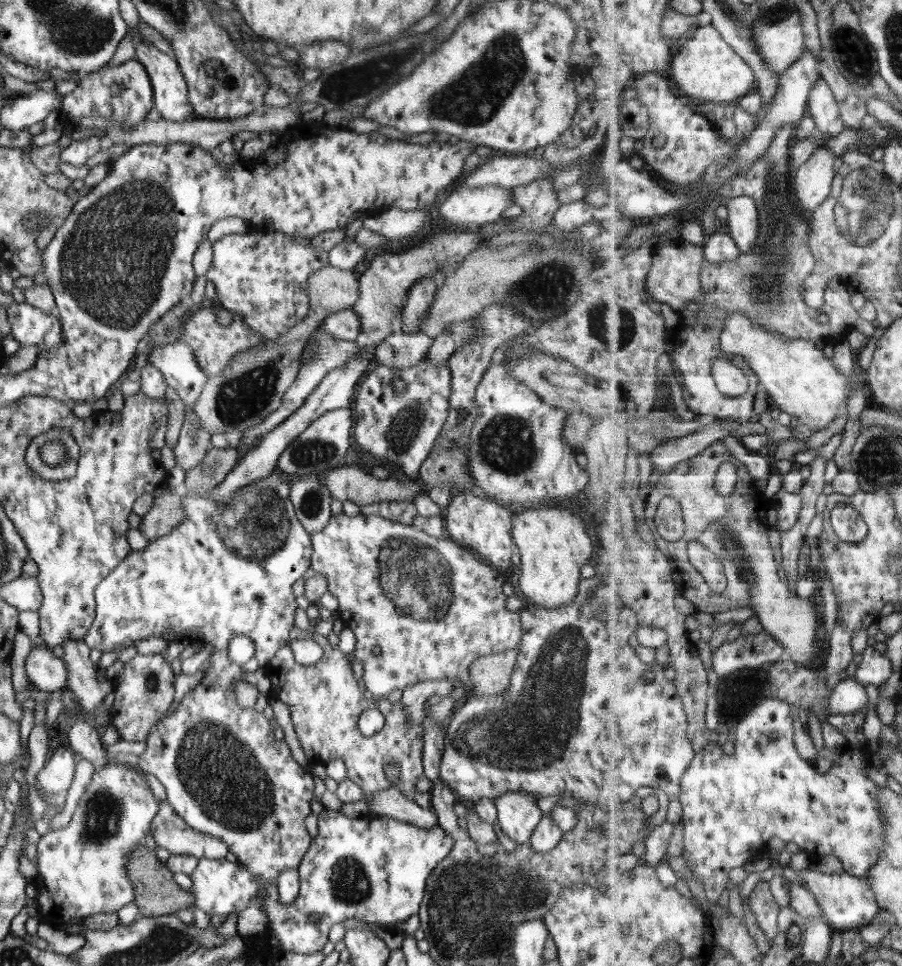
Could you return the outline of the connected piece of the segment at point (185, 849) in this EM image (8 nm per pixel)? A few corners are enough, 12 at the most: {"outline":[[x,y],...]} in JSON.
{"outline":[[167,801],[149,832],[172,855],[221,859],[228,844],[195,832]]}

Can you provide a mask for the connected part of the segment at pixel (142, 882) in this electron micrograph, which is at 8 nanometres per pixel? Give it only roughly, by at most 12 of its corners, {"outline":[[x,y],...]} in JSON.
{"outline":[[136,843],[126,861],[134,902],[144,917],[196,906],[167,865]]}

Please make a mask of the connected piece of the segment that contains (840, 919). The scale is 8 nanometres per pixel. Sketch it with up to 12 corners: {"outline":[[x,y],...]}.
{"outline":[[847,869],[796,873],[839,931],[883,909],[872,879]]}

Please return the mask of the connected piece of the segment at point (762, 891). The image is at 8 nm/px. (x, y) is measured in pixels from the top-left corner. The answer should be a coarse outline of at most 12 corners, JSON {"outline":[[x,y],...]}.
{"outline":[[761,879],[750,905],[775,943],[780,906],[770,881]]}

